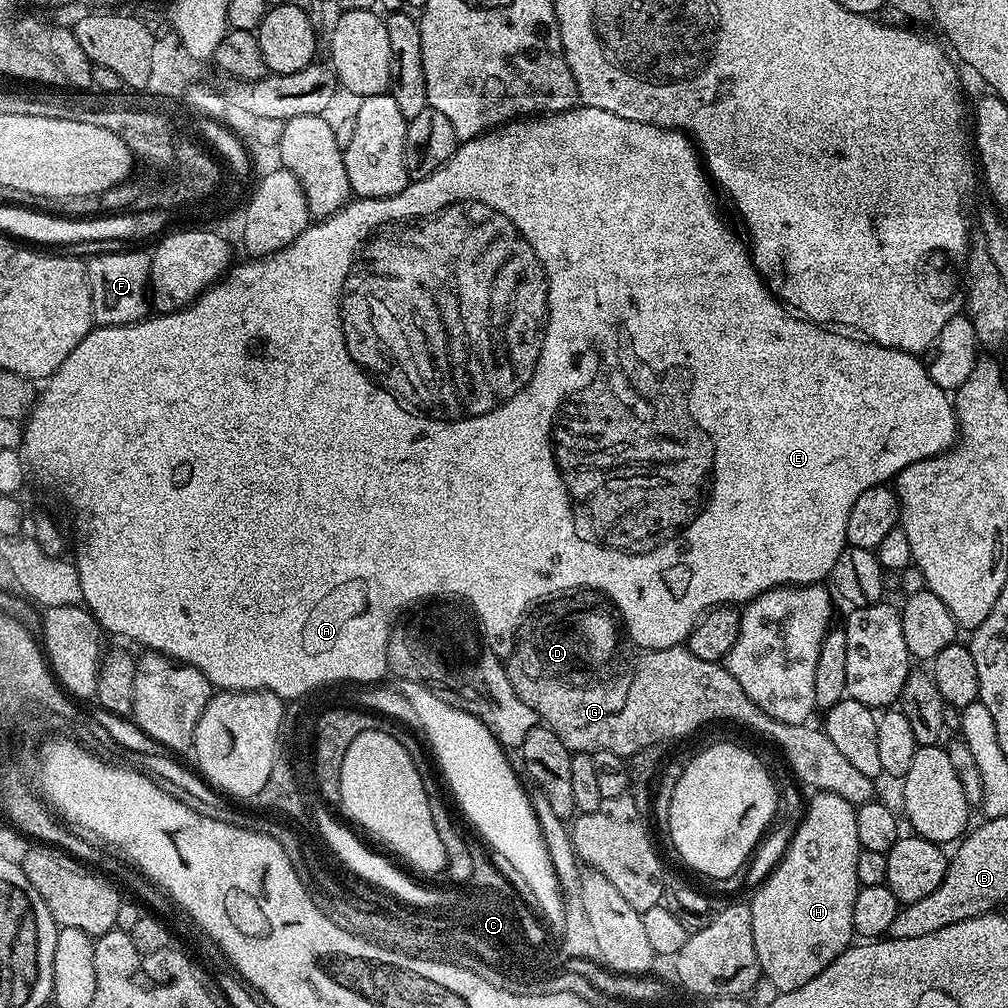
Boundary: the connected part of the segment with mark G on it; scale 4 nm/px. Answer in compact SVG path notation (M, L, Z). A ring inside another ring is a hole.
M686 646L641 651L632 658L632 672L640 672L642 676L630 676L630 682L620 682L624 684L622 690L614 690L614 682L608 686L606 680L606 686L596 686L592 692L572 690L546 694L540 686L524 686L524 668L518 666L518 658L507 657L506 667L516 700L526 702L573 754L609 752L627 758L644 748L656 748L663 740L688 736L711 720L733 720L752 732L769 736L784 751L801 785L809 784L816 792L838 794L838 798L846 798L846 802L854 806L869 804L877 795L873 777L856 769L819 727L811 728L808 722L784 724L767 716L746 698L746 690L734 682L723 663L694 658ZM516 670L522 674L516 674Z

